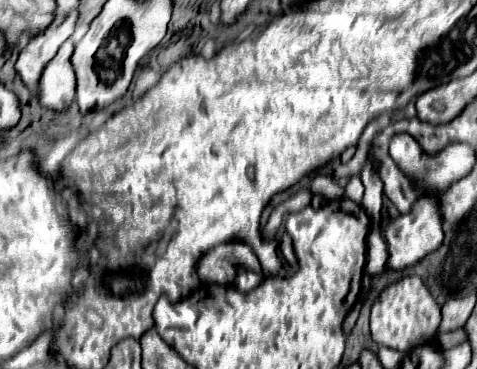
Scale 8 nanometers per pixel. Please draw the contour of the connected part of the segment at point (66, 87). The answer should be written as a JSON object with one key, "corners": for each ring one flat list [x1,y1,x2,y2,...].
{"corners":[[68,38,60,52,44,66,44,74,40,76,40,104,52,110,66,110,76,96,74,70,70,64,70,56,74,50,72,38]]}

